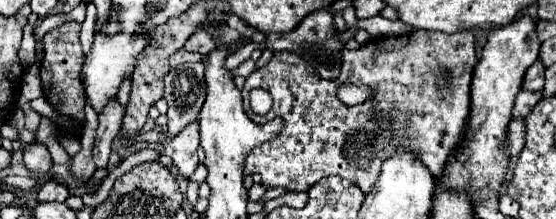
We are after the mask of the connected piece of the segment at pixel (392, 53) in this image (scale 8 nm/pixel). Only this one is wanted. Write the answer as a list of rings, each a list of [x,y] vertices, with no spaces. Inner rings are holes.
[[[414,30],[406,36],[386,36],[370,40],[368,44],[356,48],[356,50],[342,50],[342,68],[340,76],[336,80],[324,80],[314,70],[312,64],[308,64],[302,56],[294,52],[274,52],[272,60],[264,66],[254,70],[242,88],[244,98],[244,110],[248,112],[250,120],[260,122],[260,114],[254,114],[250,108],[248,94],[252,88],[264,88],[272,94],[272,108],[268,112],[268,118],[274,118],[276,114],[284,118],[284,130],[278,138],[272,142],[266,142],[262,146],[256,146],[244,164],[244,174],[262,174],[262,184],[266,190],[272,188],[284,188],[288,192],[306,192],[312,184],[316,184],[320,178],[336,174],[342,178],[348,178],[352,182],[358,182],[358,188],[368,194],[372,186],[376,184],[380,176],[380,162],[392,158],[398,148],[410,150],[416,158],[420,158],[420,150],[416,150],[414,142],[426,140],[426,130],[440,130],[440,142],[448,142],[450,146],[450,130],[454,130],[454,152],[458,146],[466,140],[468,130],[468,118],[470,118],[470,82],[472,72],[476,66],[476,48],[474,48],[474,34],[472,32],[456,32],[456,34],[444,34],[444,32],[428,32],[428,30]],[[342,84],[354,84],[354,86],[370,86],[376,88],[372,94],[372,100],[360,106],[346,106],[338,98],[338,88]]]

